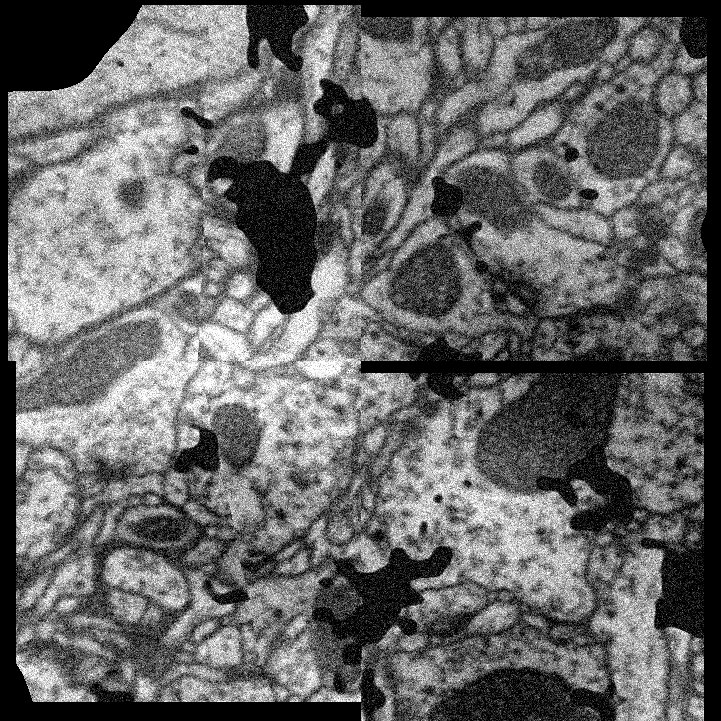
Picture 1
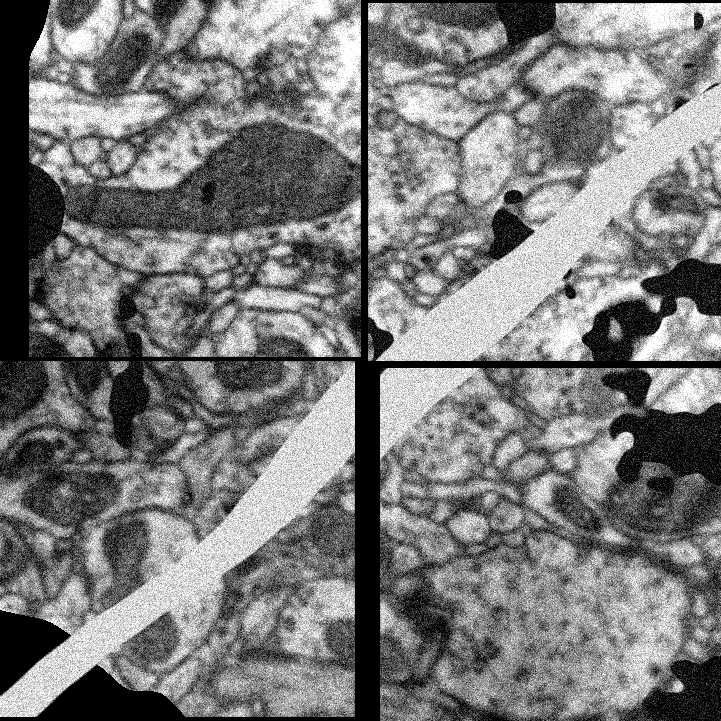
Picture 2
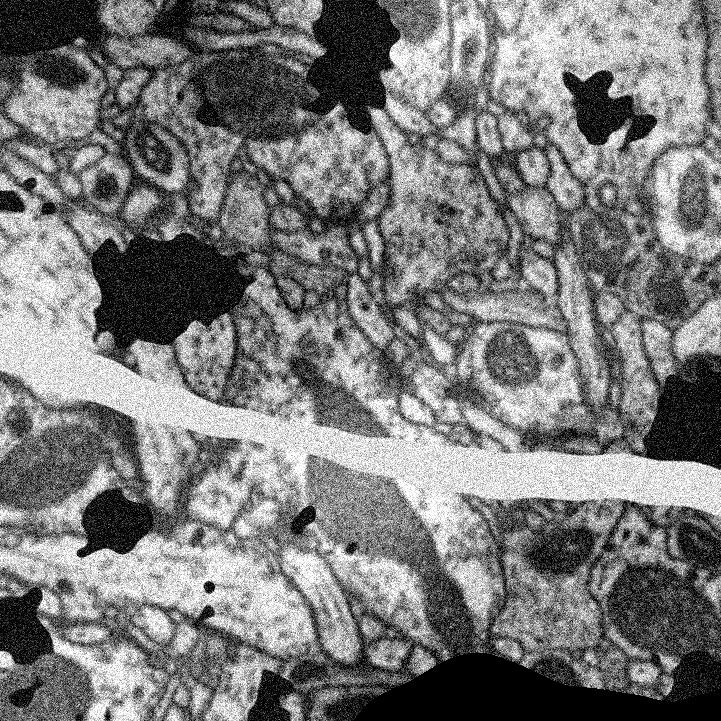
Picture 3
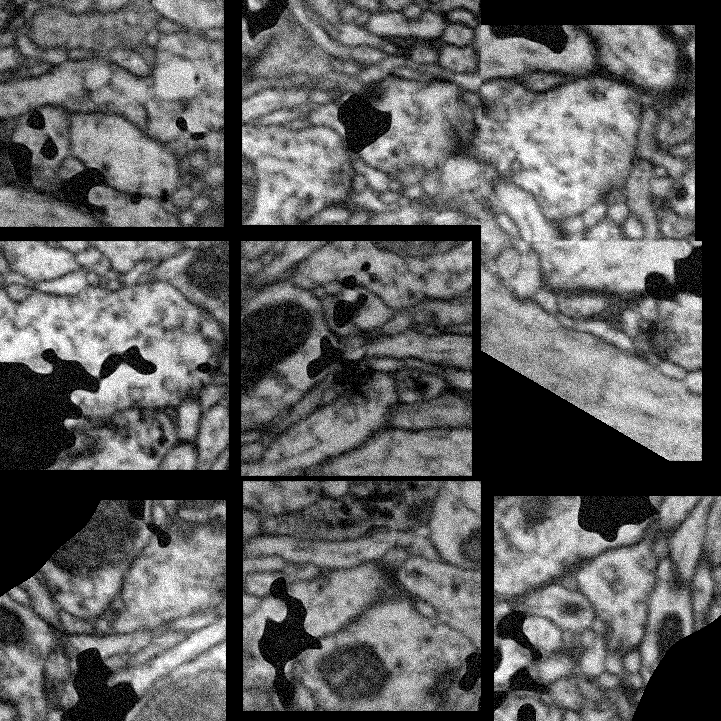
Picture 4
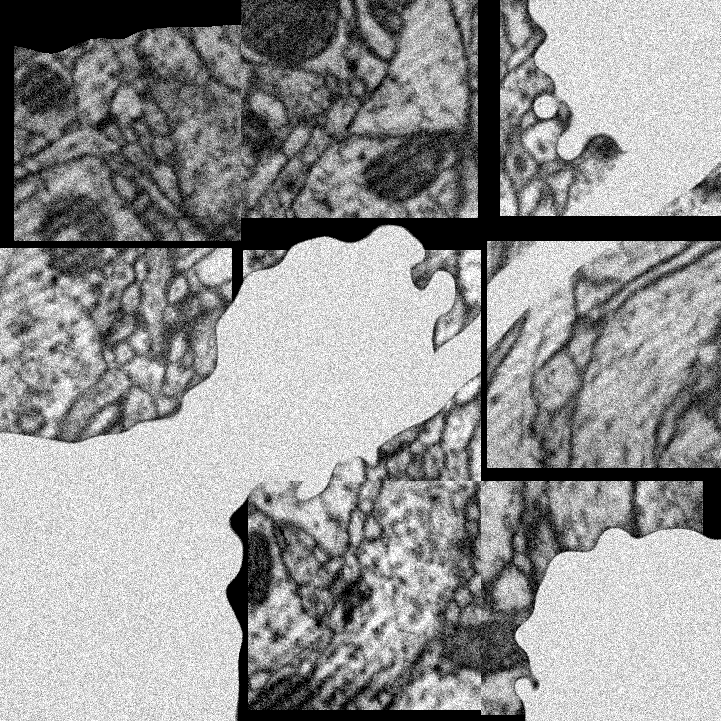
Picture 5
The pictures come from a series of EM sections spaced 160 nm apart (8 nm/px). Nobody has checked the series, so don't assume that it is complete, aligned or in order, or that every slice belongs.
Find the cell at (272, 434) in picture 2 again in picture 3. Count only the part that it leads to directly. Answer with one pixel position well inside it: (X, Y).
(539, 274)

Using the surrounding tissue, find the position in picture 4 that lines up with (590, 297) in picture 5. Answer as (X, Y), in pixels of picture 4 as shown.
(438, 393)

